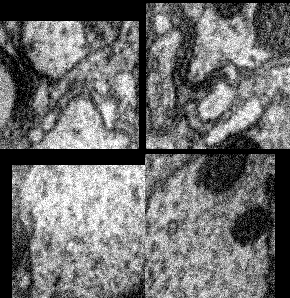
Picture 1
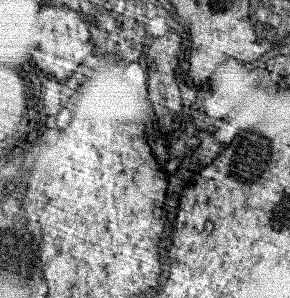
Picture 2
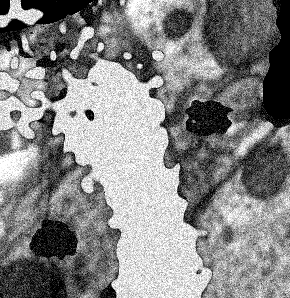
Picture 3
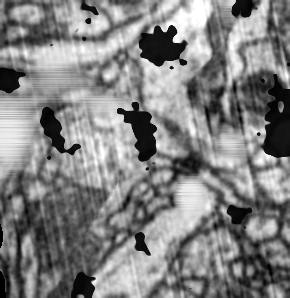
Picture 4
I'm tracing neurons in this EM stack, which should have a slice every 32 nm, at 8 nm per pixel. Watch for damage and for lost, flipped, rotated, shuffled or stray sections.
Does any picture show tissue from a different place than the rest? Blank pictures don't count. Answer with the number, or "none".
4

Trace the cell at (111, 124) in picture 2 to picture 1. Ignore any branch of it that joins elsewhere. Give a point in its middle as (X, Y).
(85, 202)

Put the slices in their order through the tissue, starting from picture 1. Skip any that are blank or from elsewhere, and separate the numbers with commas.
1, 2, 3

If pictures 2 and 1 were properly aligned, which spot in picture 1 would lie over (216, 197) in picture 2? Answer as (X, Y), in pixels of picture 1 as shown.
(183, 201)

